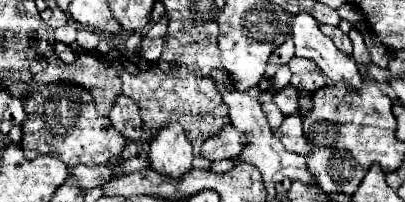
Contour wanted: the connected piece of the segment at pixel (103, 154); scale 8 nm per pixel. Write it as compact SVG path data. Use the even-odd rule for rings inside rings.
M49 84L43 92L37 92L25 100L25 112L27 118L21 124L21 148L27 160L49 154L63 160L69 168L75 168L77 164L99 166L119 156L129 142L111 126L107 116L97 114L91 94L81 86Z

